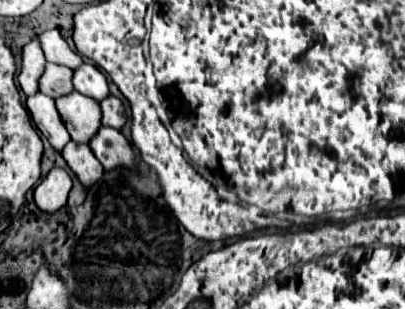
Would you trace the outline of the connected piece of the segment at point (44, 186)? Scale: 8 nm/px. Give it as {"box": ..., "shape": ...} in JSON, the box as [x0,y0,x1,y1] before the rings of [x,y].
{"box":[34,167,72,213],"shape":[[[54,167],[44,181],[34,189],[34,201],[40,211],[44,213],[56,213],[66,205],[68,193],[72,187],[72,179],[64,169]]]}

